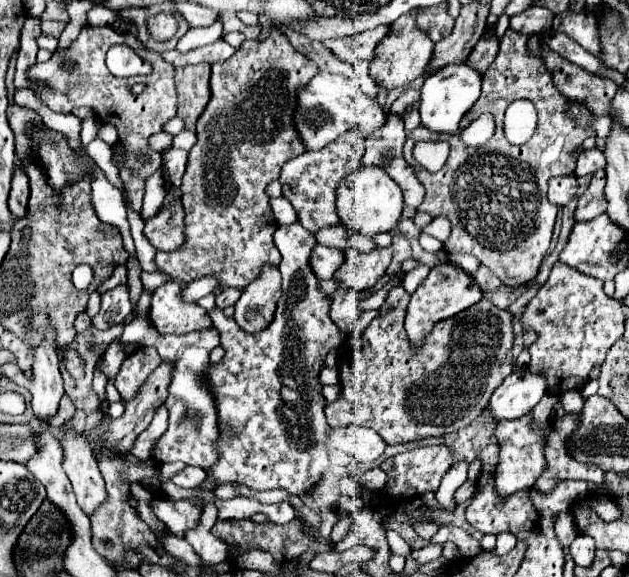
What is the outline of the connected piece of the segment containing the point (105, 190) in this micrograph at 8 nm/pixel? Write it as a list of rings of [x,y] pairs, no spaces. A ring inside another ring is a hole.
[[[95,167],[93,173],[97,175],[97,179],[91,183],[95,213],[97,213],[97,217],[101,221],[105,221],[109,225],[115,225],[121,231],[125,249],[127,249],[129,255],[133,255],[135,247],[133,247],[133,239],[131,239],[131,233],[129,233],[127,209],[125,209],[125,203],[121,199],[121,193],[105,179],[105,175],[103,175],[103,171],[99,167]]]

